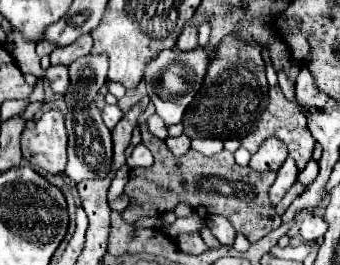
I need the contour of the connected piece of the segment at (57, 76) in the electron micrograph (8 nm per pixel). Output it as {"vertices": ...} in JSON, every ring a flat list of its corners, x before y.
{"vertices":[[49,67,45,71,45,77,49,79,49,87,53,89,53,93,63,95,69,87,69,75,67,75,67,67]]}

